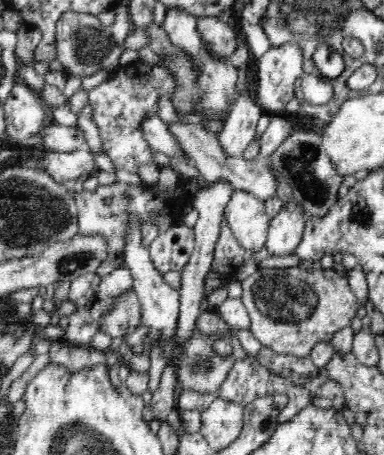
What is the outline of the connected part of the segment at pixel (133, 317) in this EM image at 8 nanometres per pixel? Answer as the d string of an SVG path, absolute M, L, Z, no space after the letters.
M134 289L123 291L100 320L100 331L111 338L131 335L141 322L141 303Z

